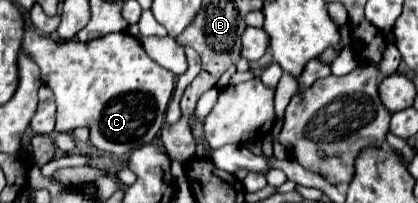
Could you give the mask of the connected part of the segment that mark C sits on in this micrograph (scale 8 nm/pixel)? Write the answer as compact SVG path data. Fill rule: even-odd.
M27 29L23 35L23 49L33 57L33 61L41 69L41 79L47 87L51 87L57 103L57 133L71 133L77 127L89 127L89 141L95 149L125 155L137 147L143 147L153 141L153 137L161 131L165 123L167 103L173 95L175 75L171 71L159 67L141 47L141 43L129 33L109 33L99 39L81 43L77 39L57 41L47 35L37 33L35 29Z

